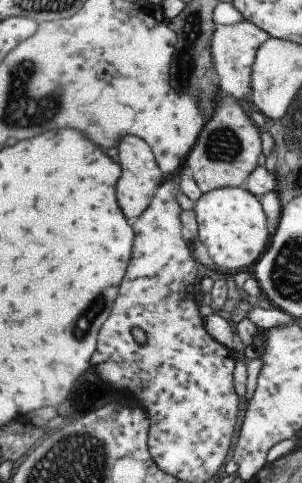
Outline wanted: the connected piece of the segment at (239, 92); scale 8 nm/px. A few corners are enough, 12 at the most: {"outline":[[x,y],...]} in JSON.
{"outline":[[249,20],[218,24],[212,53],[219,87],[252,95],[258,49],[270,37]]}

